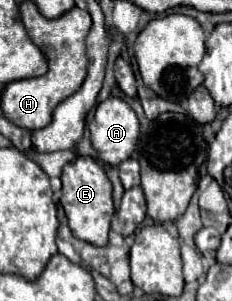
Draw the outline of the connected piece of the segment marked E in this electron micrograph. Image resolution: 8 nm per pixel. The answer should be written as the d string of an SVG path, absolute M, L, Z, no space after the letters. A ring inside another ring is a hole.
M77 157L63 167L63 189L61 189L61 205L65 209L69 227L75 237L83 241L91 241L93 245L105 245L111 215L113 199L111 199L111 181L107 179L103 167L93 157Z

